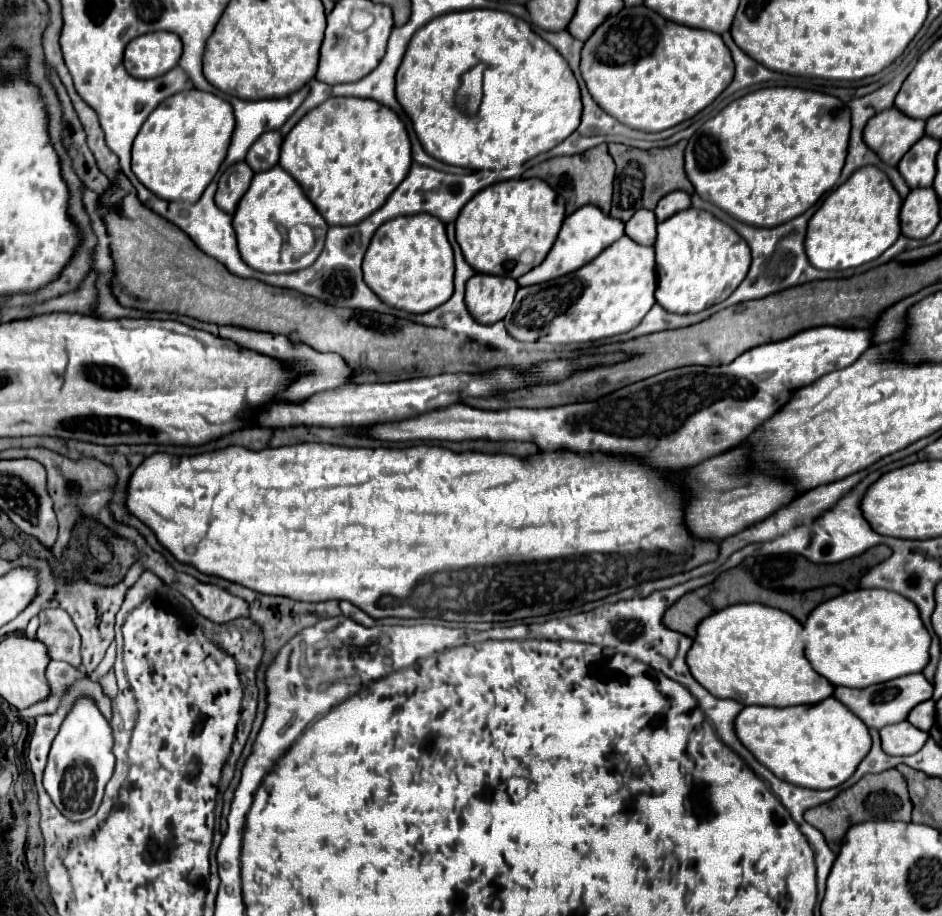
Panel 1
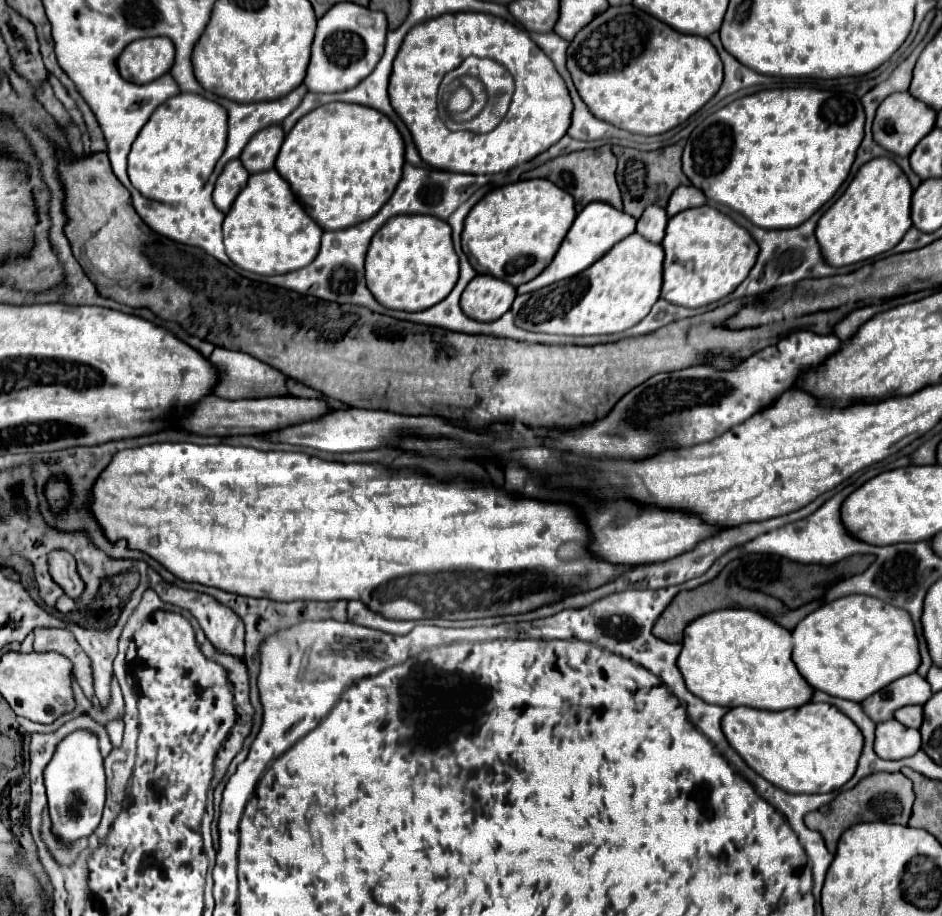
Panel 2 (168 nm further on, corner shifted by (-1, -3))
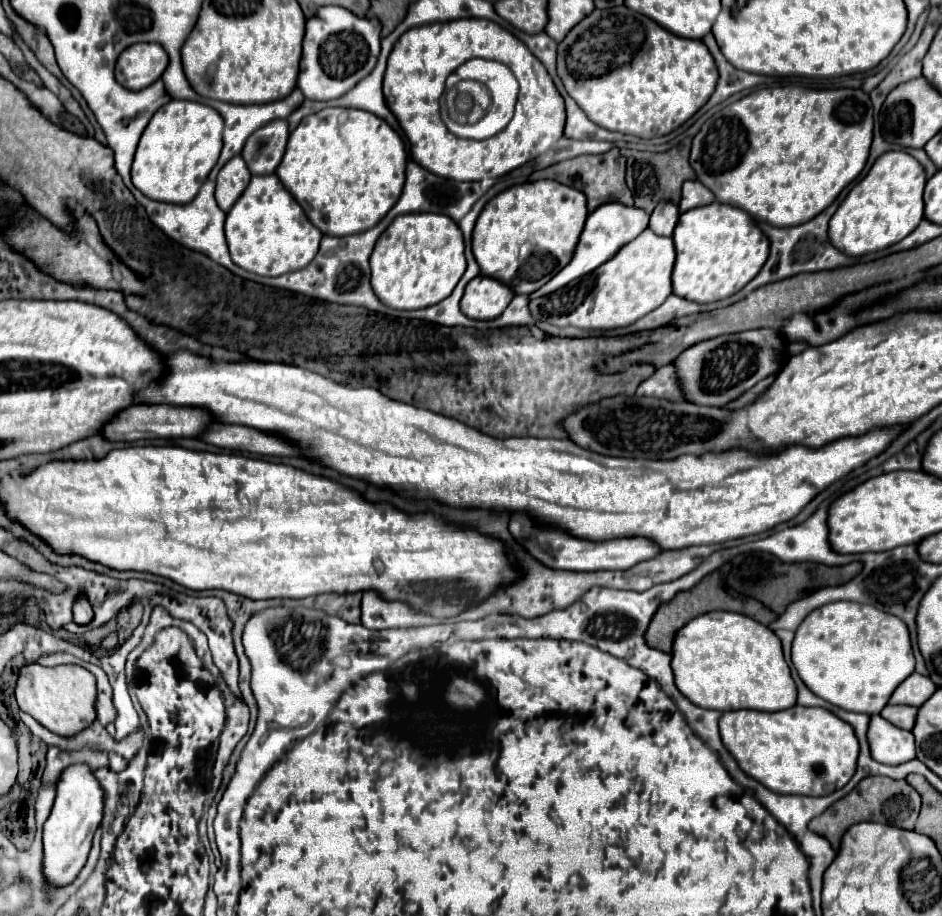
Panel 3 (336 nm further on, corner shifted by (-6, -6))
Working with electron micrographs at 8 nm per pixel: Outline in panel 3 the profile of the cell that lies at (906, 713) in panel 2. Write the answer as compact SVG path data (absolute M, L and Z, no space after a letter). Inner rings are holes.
M888 704L888 706L884 706L880 716L902 730L912 730L914 722L916 722L916 714L918 714L918 710L914 706L890 706Z

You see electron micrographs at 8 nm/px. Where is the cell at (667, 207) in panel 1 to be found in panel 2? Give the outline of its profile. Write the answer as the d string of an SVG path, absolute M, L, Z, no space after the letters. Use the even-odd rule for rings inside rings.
M681 185L673 191L671 199L669 199L669 205L667 205L667 215L673 217L685 209L691 209L691 207L701 207L707 203L707 197L703 195L703 191L699 191L697 187L693 185Z

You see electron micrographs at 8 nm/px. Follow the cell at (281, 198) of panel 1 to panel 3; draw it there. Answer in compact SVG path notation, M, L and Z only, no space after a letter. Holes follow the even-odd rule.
M276 174L252 176L244 194L226 214L224 230L232 262L260 276L282 276L306 268L314 260L322 238L322 232L312 226Z

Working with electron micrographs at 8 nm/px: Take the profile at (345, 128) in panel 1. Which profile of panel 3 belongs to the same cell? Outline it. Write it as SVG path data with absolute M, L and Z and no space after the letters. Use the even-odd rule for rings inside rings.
M324 108L306 116L290 134L286 154L276 174L322 234L350 236L376 226L378 220L382 220L398 202L404 186L404 170L406 146L402 138L386 124L386 120L356 108Z

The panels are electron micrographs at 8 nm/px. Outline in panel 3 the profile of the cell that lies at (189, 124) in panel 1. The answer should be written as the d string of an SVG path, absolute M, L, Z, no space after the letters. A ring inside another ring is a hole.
M170 100L146 126L132 164L132 184L150 200L186 204L216 166L222 150L222 116L200 102Z

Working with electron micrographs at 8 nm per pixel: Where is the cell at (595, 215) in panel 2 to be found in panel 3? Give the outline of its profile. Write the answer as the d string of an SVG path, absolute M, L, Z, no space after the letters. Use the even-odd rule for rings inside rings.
M608 202L608 204L602 204L598 206L586 220L584 224L584 230L580 234L580 240L576 244L576 250L574 250L574 256L572 256L572 262L566 264L550 282L546 282L542 288L538 288L532 298L538 298L538 296L546 296L562 286L566 286L568 282L572 282L574 278L578 276L584 276L592 270L596 270L600 264L608 262L624 244L632 242L642 230L648 228L648 214L644 210L638 210L638 208L630 208L630 206L624 206L620 202Z

